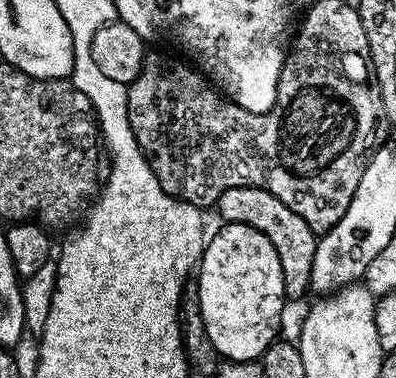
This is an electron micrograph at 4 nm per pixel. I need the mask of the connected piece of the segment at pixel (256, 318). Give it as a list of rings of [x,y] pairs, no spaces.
[[[228,222],[221,228],[223,230],[220,231],[215,238],[213,235],[213,237],[207,241],[202,252],[200,265],[196,270],[196,281],[198,283],[198,291],[200,292],[200,312],[204,320],[204,328],[208,328],[208,340],[212,340],[216,352],[223,359],[232,362],[253,362],[261,359],[262,353],[279,337],[278,329],[282,326],[282,309],[288,305],[288,299],[284,292],[284,272],[280,268],[280,256],[276,256],[276,248],[272,244],[272,240],[268,240],[268,236],[264,236],[264,232],[260,232],[256,228],[245,226],[239,222]]]

